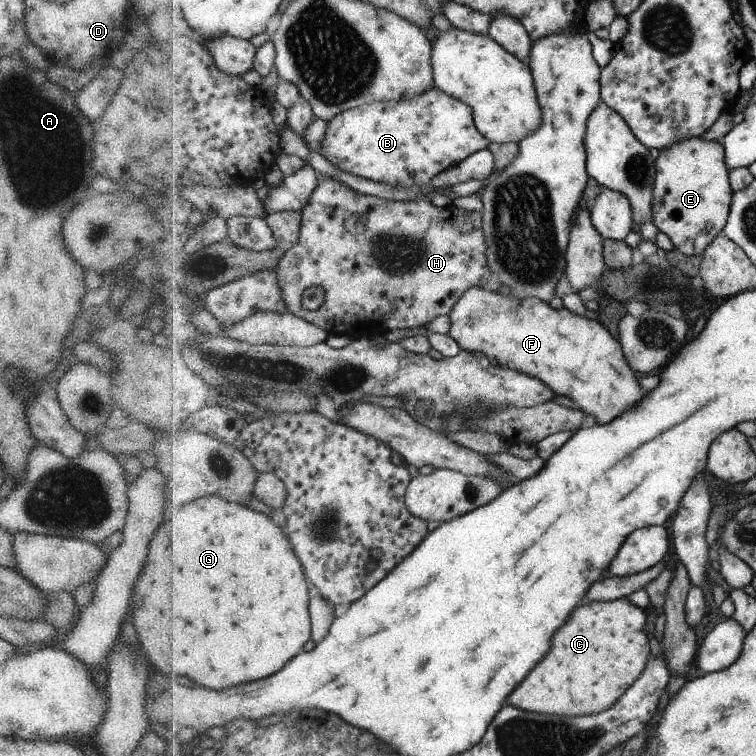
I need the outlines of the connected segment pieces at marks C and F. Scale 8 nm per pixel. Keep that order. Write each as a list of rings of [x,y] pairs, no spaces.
[[[628,598],[612,601],[591,601],[588,604],[580,604],[572,616],[564,622],[564,628],[552,636],[552,648],[548,650],[548,656],[536,664],[530,674],[524,678],[524,684],[508,696],[508,702],[516,708],[522,708],[526,712],[557,716],[580,716],[580,714],[596,714],[609,710],[618,696],[639,679],[643,669],[647,667],[650,657],[648,640],[644,634],[643,608],[631,604]]]
[[[489,283],[488,286],[484,287],[475,287],[462,297],[462,299],[455,305],[453,310],[449,313],[450,317],[450,333],[449,336],[463,349],[466,351],[475,351],[478,353],[483,353],[488,359],[495,358],[498,360],[500,367],[509,367],[510,369],[515,369],[520,373],[529,375],[533,378],[538,378],[541,380],[543,384],[550,386],[552,391],[555,392],[556,395],[564,396],[570,398],[576,403],[579,410],[588,416],[593,416],[596,418],[596,423],[600,424],[608,424],[608,422],[612,422],[614,418],[618,418],[624,410],[628,410],[628,408],[632,408],[632,406],[636,406],[642,398],[646,398],[646,392],[640,388],[639,384],[639,375],[632,370],[630,364],[624,357],[622,345],[618,340],[612,338],[610,332],[608,332],[607,328],[603,326],[602,323],[598,322],[598,320],[590,320],[588,318],[584,318],[582,316],[576,315],[575,313],[570,312],[566,308],[557,310],[550,306],[548,303],[541,302],[540,300],[534,298],[523,299],[522,301],[518,301],[517,299],[512,299],[510,296],[502,296],[500,294],[496,294],[493,292],[495,289],[495,285]]]

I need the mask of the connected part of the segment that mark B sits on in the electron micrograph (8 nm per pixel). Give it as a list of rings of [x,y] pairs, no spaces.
[[[437,87],[400,101],[375,101],[364,107],[347,109],[326,122],[328,129],[321,143],[322,156],[341,171],[399,189],[428,186],[437,175],[489,146],[487,138],[476,129],[471,106]]]

